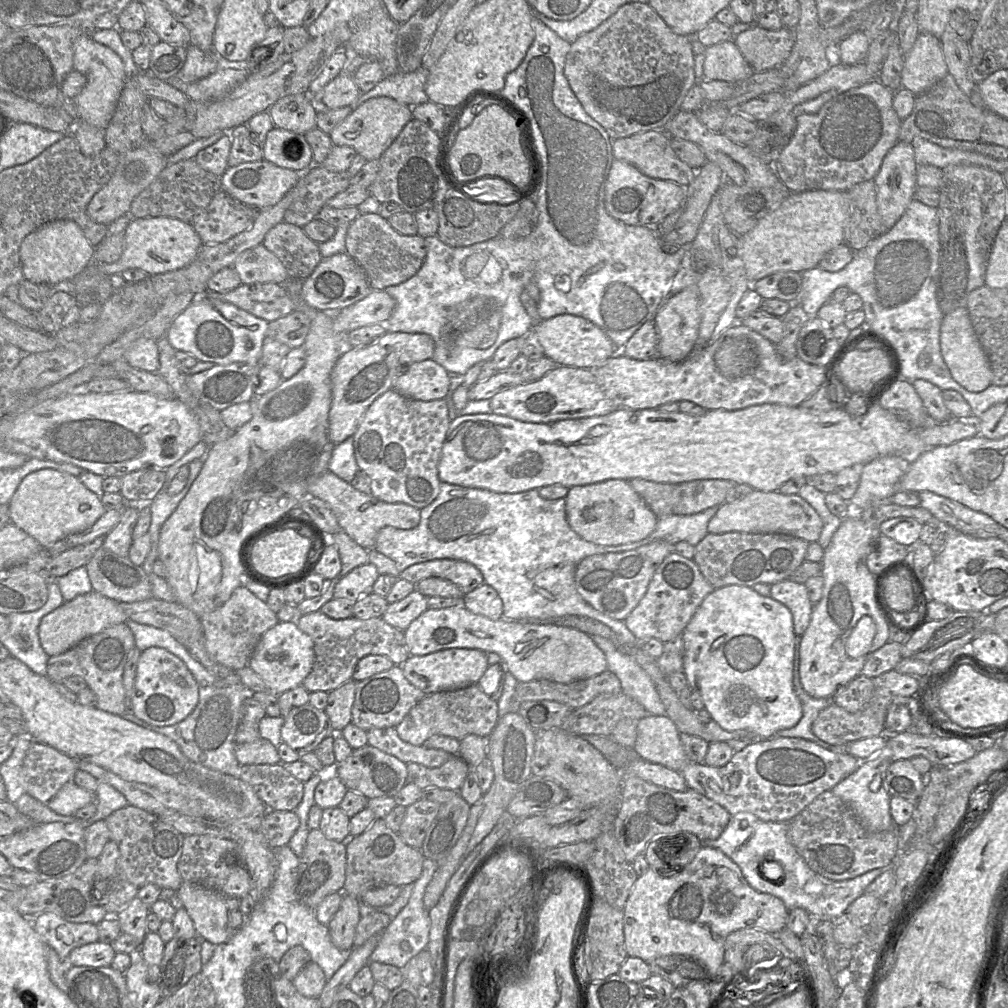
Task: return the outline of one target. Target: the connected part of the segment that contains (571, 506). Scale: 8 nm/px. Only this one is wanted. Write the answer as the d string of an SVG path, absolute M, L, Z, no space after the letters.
M624 479L578 485L568 488L565 496L566 520L584 540L605 546L616 546L642 540L657 525L657 516Z

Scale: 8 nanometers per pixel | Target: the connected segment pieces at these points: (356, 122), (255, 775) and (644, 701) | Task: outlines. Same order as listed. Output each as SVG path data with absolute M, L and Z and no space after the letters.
M380 96L371 98L351 113L329 133L333 145L353 147L367 161L379 160L403 127L412 119L412 107L396 100Z
M281 763L241 765L240 779L252 787L268 810L295 811L303 798L304 783L291 775Z
M591 636L605 654L607 670L619 679L622 692L641 704L649 715L666 715L666 709L656 687L643 668L630 656L622 653L610 640Z

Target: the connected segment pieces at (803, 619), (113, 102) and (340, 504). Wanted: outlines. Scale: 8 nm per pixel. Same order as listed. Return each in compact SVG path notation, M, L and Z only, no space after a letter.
M789 579L771 585L770 597L784 604L792 613L794 632L802 636L808 628L814 604L802 583Z
M81 35L74 43L73 67L87 79L83 90L72 100L74 115L90 125L106 130L127 80L122 59L109 47L92 40L91 35Z
M330 471L312 480L307 487L307 492L323 500L335 514L340 530L346 532L350 538L367 550L375 549L376 536L383 527L412 529L419 524L421 519L421 509L405 503L381 501L371 494L358 491L349 482Z

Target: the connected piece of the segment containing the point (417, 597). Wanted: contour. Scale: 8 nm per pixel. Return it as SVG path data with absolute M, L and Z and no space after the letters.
M415 589L404 599L388 604L381 618L389 625L405 631L412 621L428 609L427 601L428 598Z

